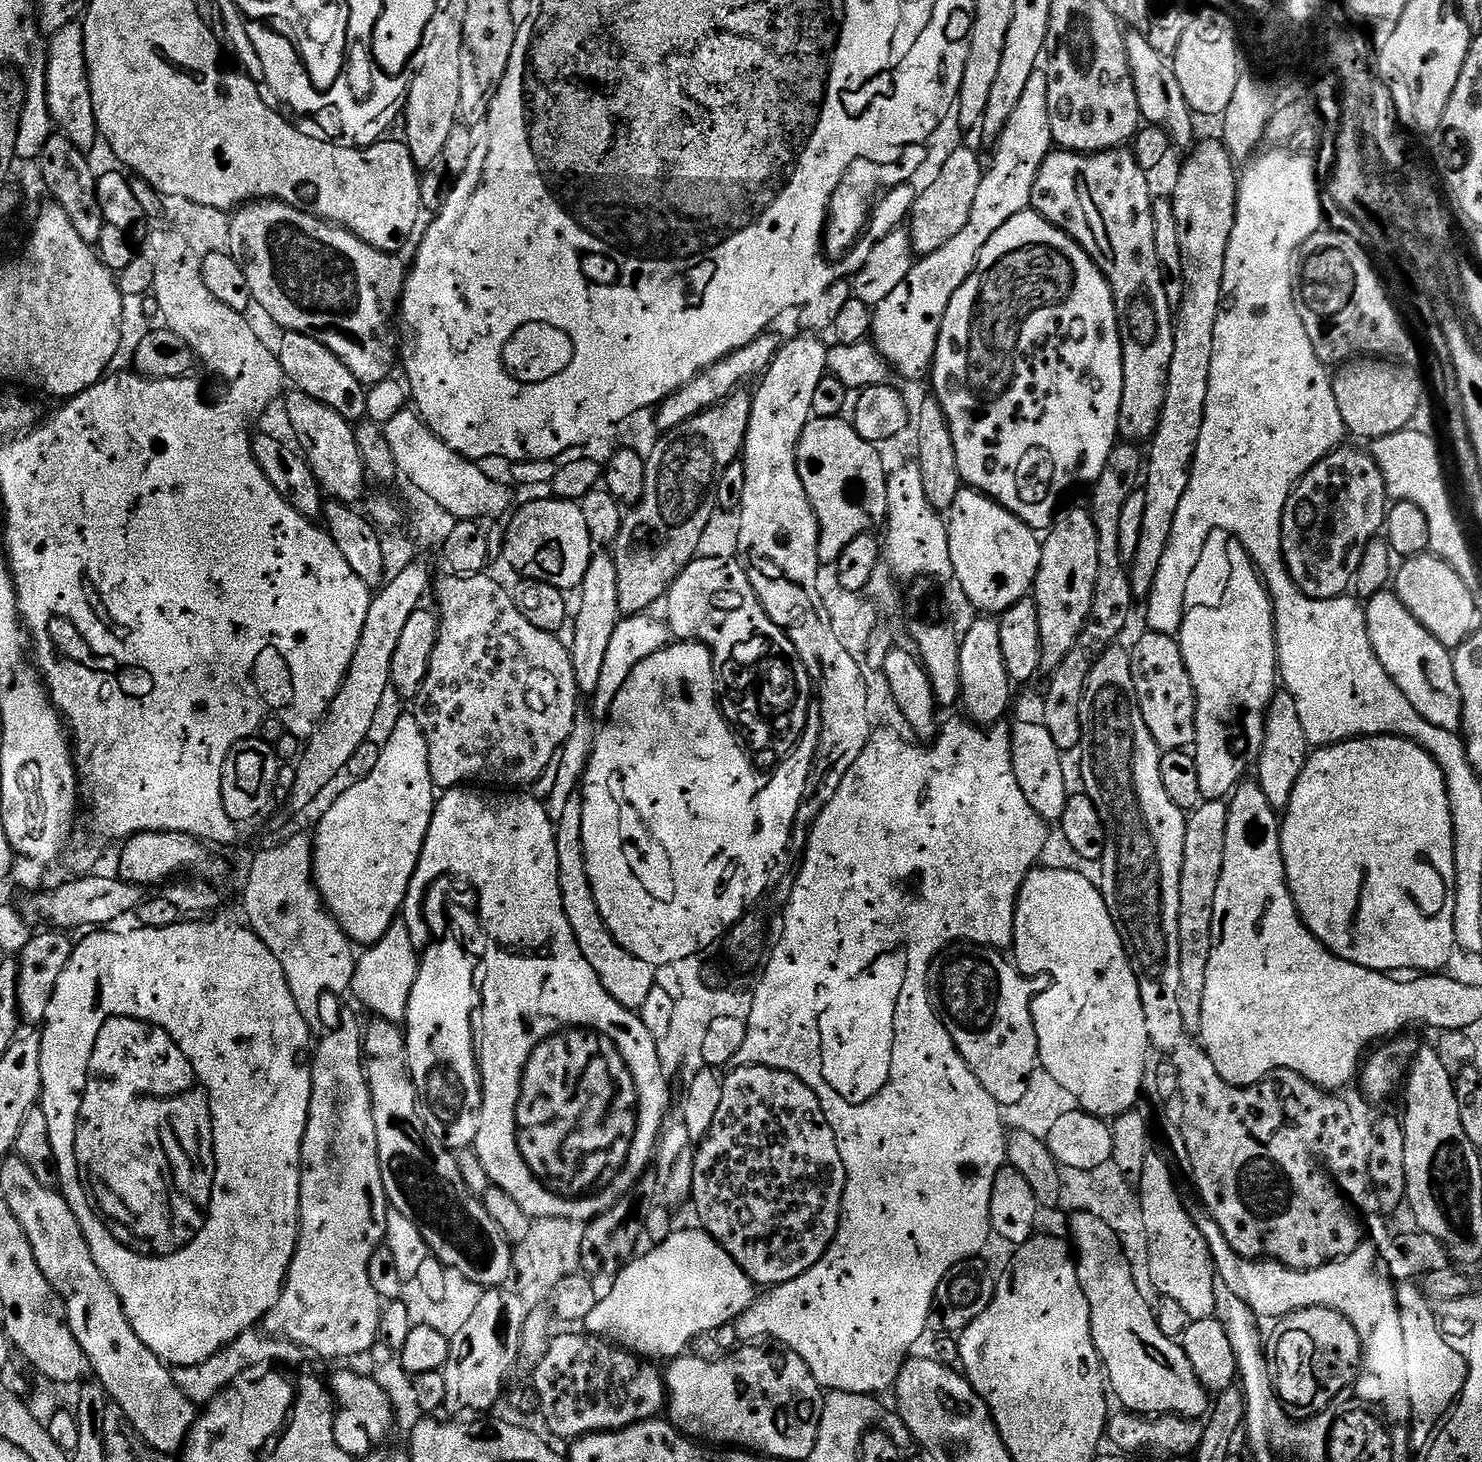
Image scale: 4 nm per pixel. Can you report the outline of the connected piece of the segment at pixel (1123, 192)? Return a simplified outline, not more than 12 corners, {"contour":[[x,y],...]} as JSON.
{"contour":[[1053,150],[1031,207],[1100,267],[1120,319],[1118,426],[1151,441],[1174,358],[1149,173]]}

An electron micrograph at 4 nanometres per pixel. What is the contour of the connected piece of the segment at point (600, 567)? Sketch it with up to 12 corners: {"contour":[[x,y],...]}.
{"contour":[[595,553],[579,589],[572,665],[598,690],[622,617],[615,559]]}

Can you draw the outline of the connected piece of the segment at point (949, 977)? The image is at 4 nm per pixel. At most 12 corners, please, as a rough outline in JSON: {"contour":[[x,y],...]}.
{"contour":[[956,942],[928,994],[997,1104],[1038,1067],[1034,988],[1003,951]]}

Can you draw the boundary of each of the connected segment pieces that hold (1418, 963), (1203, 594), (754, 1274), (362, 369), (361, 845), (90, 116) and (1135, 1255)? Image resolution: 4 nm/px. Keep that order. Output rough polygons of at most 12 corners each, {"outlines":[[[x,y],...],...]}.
{"outlines":[[[1403,736],[1317,747],[1283,809],[1335,956],[1457,951],[1444,775]],[[1209,534],[1178,639],[1198,786],[1231,797],[1278,691],[1250,554]],[[723,1081],[691,1203],[753,1285],[826,1254],[846,1170],[818,1098]],[[281,200],[229,219],[253,301],[365,386],[406,264]],[[415,715],[325,810],[312,875],[353,945],[401,915],[438,792]],[[73,22],[51,37],[48,114],[81,152],[98,144],[84,56]],[[1112,1161],[1060,1169],[1061,1207],[1101,1218],[1134,1266],[1149,1254],[1140,1197]]]}

